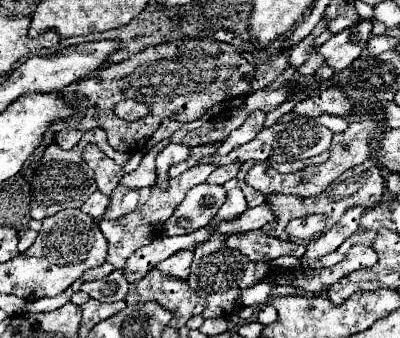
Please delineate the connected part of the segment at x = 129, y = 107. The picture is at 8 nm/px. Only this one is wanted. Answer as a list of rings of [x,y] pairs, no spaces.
[[[122,100],[116,104],[116,110],[114,114],[126,122],[134,122],[134,120],[140,120],[144,116],[150,114],[150,108],[146,104],[142,104],[140,100]]]

